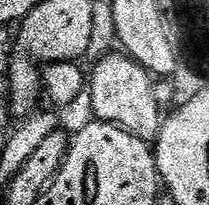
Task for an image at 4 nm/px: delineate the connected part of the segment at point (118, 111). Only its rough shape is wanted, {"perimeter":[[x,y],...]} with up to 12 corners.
{"perimeter":[[97,61],[88,100],[101,123],[152,144],[162,113],[145,68]]}

